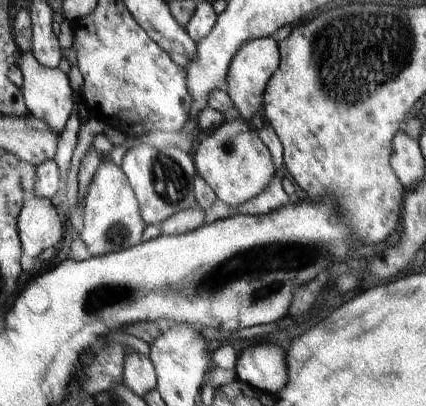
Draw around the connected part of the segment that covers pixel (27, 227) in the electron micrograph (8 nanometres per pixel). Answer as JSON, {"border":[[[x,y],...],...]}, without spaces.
{"border":[[[24,193],[17,226],[23,252],[37,260],[47,248],[62,242],[63,226],[50,199],[38,197],[35,193]]]}

